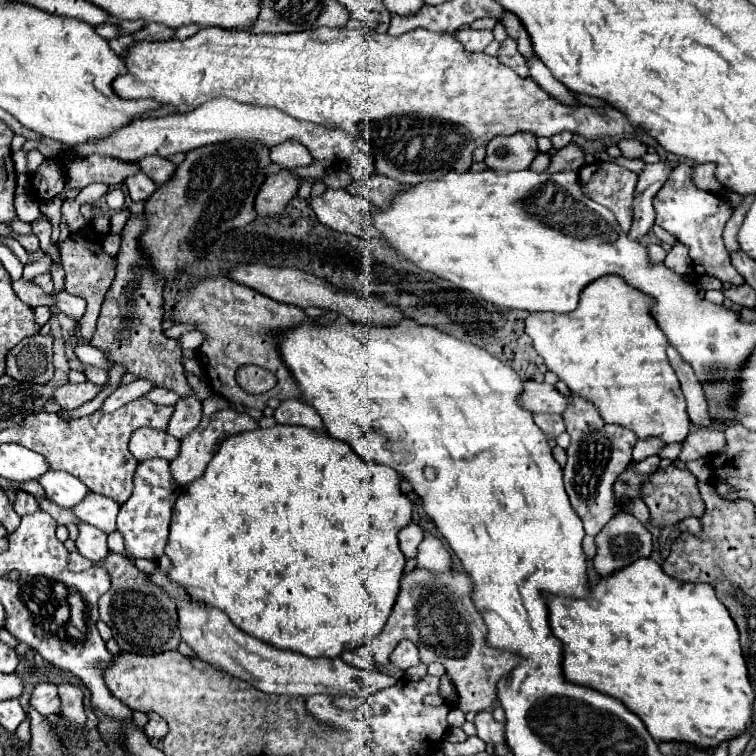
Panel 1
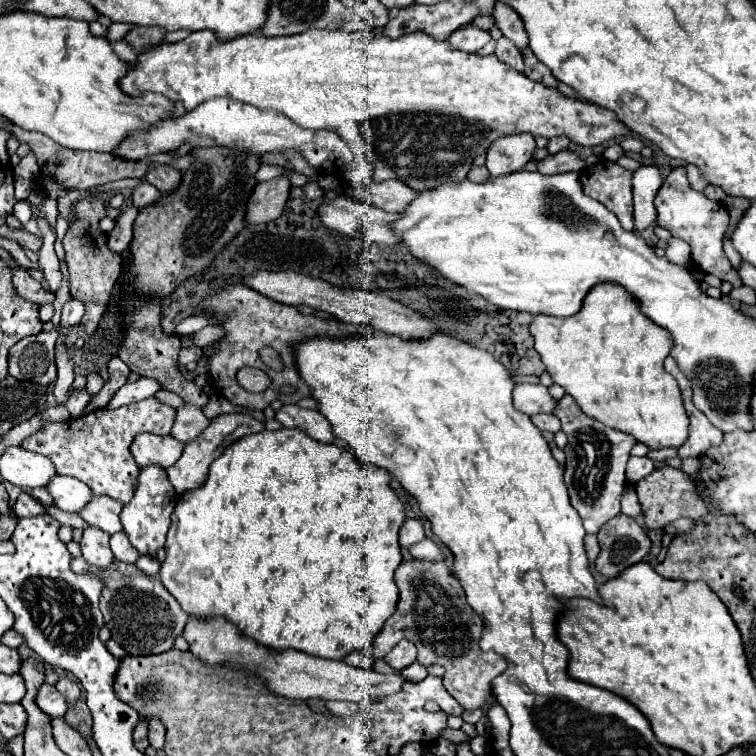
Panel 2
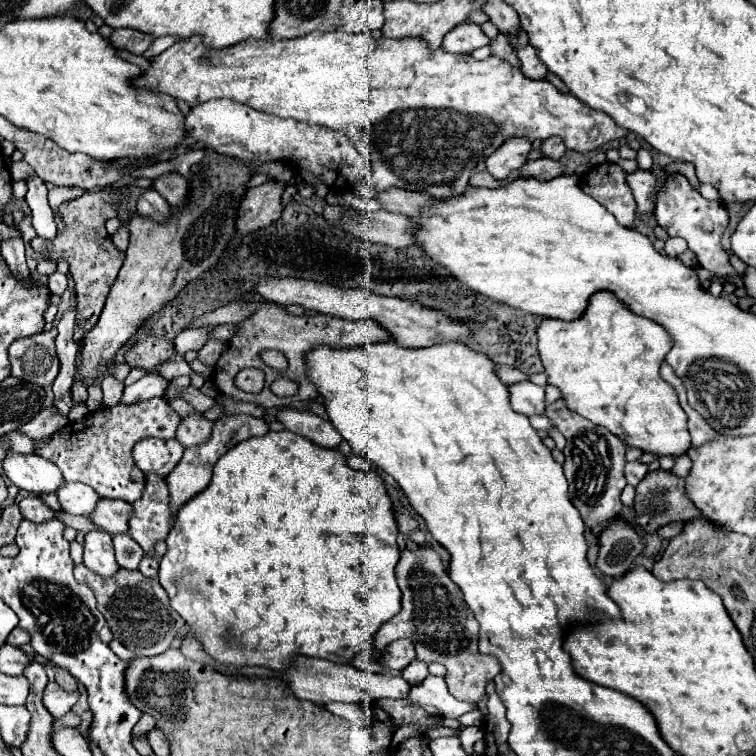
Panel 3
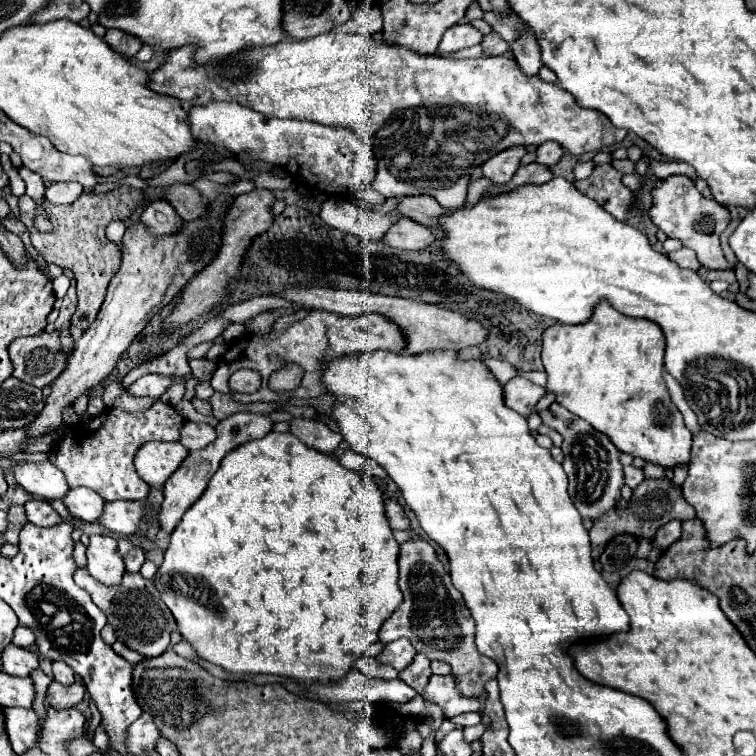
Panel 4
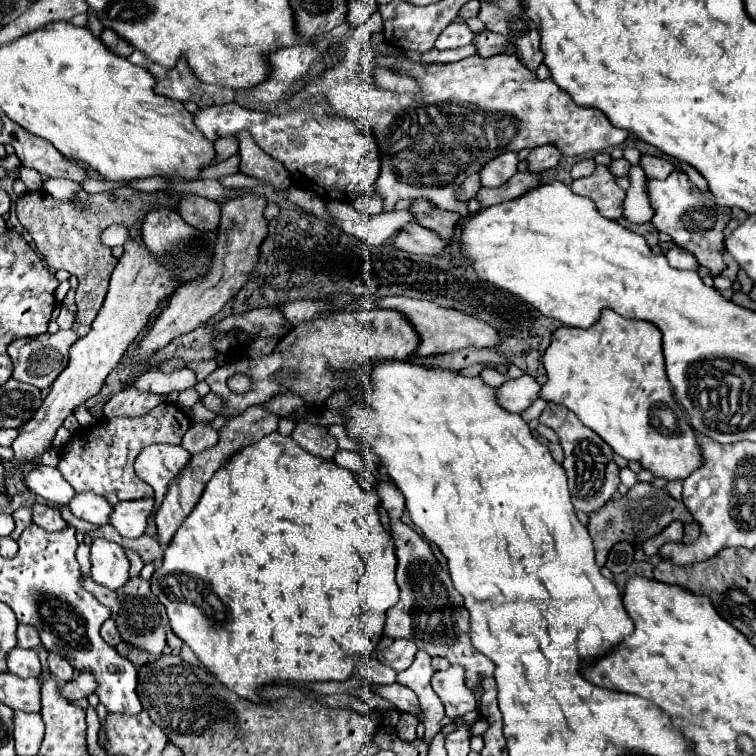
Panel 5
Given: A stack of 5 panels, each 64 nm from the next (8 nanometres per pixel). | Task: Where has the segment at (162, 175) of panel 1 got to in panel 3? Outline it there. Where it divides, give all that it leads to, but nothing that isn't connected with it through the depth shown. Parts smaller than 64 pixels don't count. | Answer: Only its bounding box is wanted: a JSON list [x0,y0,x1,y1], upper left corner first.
[154,172,190,208]

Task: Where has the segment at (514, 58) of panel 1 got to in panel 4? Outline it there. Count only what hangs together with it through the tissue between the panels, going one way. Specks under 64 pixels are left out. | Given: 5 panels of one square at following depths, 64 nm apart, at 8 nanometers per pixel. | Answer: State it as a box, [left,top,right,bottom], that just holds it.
[480,34,510,56]

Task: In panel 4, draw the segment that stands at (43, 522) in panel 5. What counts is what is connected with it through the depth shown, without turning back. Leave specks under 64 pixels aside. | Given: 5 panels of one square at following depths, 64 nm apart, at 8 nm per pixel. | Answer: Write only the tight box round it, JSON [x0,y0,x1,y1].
[24,500,62,526]

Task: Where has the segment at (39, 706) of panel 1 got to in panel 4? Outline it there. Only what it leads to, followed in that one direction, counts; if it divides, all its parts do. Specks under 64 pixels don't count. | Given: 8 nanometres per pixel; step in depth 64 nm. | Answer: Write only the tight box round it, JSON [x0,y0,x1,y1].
[48,680,86,708]

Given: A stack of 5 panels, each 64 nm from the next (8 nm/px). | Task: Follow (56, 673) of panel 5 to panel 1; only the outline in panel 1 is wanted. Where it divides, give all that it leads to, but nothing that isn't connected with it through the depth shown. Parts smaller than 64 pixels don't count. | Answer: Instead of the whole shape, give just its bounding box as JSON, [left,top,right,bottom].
[58,682,86,734]

